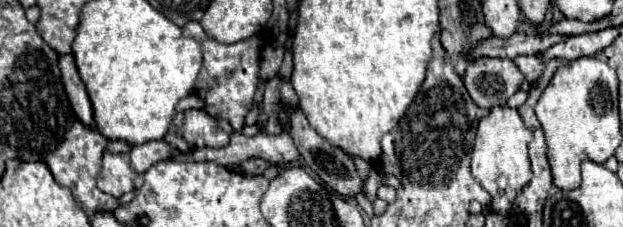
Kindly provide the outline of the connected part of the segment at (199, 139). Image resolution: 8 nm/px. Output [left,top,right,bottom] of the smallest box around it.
[181,109,229,147]

